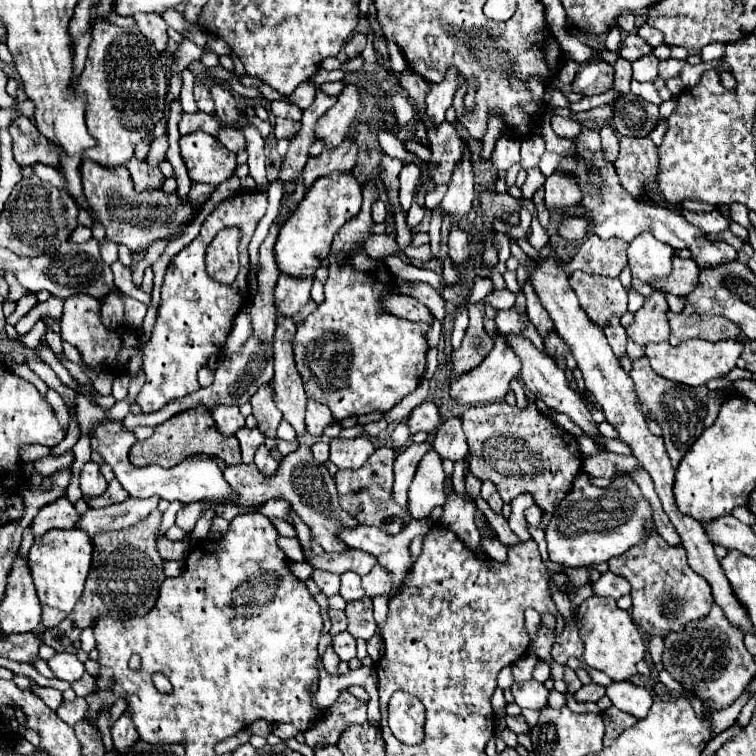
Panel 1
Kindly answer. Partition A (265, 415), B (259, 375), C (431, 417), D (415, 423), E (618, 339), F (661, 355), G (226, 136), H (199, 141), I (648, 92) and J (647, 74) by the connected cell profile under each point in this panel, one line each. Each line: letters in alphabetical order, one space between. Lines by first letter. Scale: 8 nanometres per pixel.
A
B
C D
E
F
G
H
I
J

